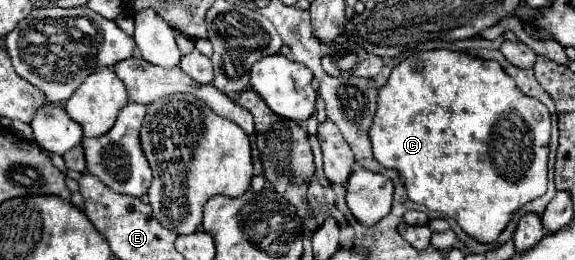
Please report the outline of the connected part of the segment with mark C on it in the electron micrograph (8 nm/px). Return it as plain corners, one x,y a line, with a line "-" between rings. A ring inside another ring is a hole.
437,49
437,51
425,51
425,53
415,55
415,57
407,57
399,65
393,67
389,81
381,89
381,95
377,99
377,113
375,113
369,137
371,137
371,143
373,143
375,159
387,169
397,169
399,175
405,179
405,189
407,189
407,195
409,195
411,201
415,201
419,205
425,205
431,211
439,211
447,217
453,217
469,237
473,237
481,243
493,243
501,235
501,231
507,227
507,223
513,219
517,209
521,209
525,203
541,197
547,191
549,131
551,131
549,109
543,103
537,103
535,99
517,91
517,85
501,69
501,65
497,61
485,61
485,59
479,59
479,57
471,59
465,53

